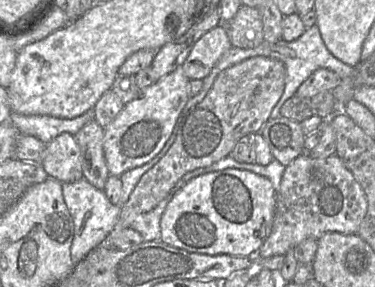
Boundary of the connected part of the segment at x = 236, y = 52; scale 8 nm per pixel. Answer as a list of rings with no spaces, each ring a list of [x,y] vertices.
[[[315,24],[310,28],[307,28],[305,32],[294,41],[284,41],[279,40],[276,43],[269,43],[267,41],[263,41],[259,46],[249,49],[244,49],[240,47],[232,46],[229,50],[227,50],[221,58],[217,61],[217,63],[212,68],[211,72],[208,76],[203,78],[203,87],[198,94],[195,96],[191,96],[187,101],[185,109],[191,109],[200,103],[206,96],[207,92],[211,88],[213,82],[215,81],[217,75],[224,69],[229,68],[247,58],[255,57],[255,56],[267,56],[278,59],[282,61],[286,66],[286,84],[284,92],[274,106],[271,111],[270,119],[276,119],[280,114],[280,110],[285,103],[285,101],[291,97],[293,97],[299,86],[317,69],[319,68],[327,68],[339,75],[340,78],[345,78],[351,76],[354,72],[354,67],[345,64],[338,58],[336,58],[325,46],[323,39],[321,37],[318,26]]]

